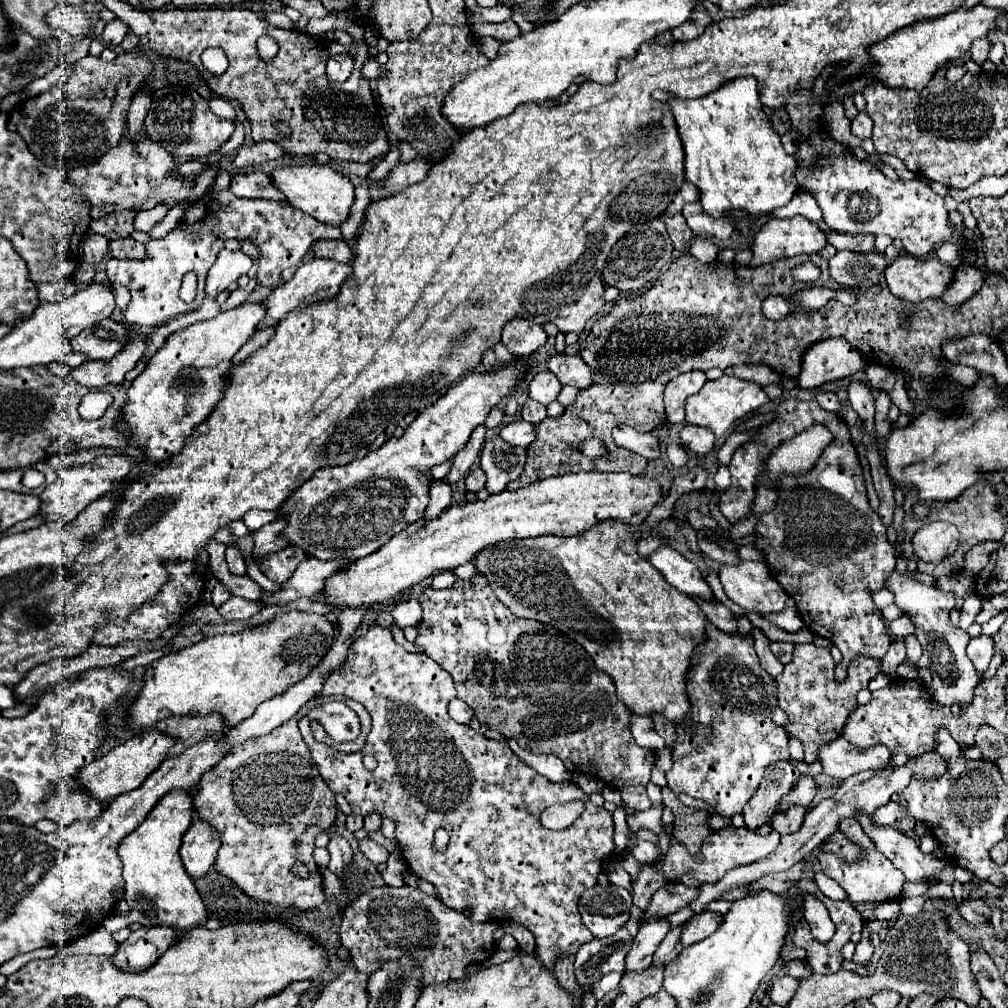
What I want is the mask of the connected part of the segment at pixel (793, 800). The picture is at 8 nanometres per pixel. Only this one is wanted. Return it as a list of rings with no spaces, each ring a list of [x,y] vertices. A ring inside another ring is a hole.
[[[801,775],[801,779],[791,787],[791,791],[777,803],[775,813],[781,813],[781,811],[785,811],[791,805],[803,805],[803,807],[807,807],[813,801],[817,789],[819,787],[817,787],[813,775]]]

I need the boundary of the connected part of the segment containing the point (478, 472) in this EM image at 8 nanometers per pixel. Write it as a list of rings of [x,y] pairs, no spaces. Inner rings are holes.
[[[479,467],[471,469],[469,475],[465,477],[465,487],[467,487],[467,491],[473,491],[473,493],[483,489],[485,487],[485,473],[483,473],[483,469],[479,469]]]

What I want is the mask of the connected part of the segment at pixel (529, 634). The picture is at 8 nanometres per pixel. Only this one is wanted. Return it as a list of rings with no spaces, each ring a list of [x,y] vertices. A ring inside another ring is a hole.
[[[481,573],[473,579],[457,581],[443,591],[427,587],[419,595],[419,603],[423,607],[423,619],[417,623],[415,643],[453,677],[459,699],[475,711],[479,723],[517,741],[519,747],[531,753],[565,755],[565,759],[581,761],[583,765],[591,761],[597,777],[603,781],[615,779],[615,787],[621,791],[623,803],[629,809],[651,809],[653,803],[647,797],[647,783],[651,779],[655,755],[635,743],[629,731],[631,711],[617,699],[613,679],[595,667],[593,659],[579,643],[551,625],[517,619],[511,609],[503,607]]]

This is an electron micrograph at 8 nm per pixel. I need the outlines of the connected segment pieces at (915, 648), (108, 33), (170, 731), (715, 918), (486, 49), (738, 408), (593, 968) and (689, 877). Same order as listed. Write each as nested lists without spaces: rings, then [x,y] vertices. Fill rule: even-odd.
[[[909,635],[909,637],[905,637],[905,645],[907,645],[907,659],[911,663],[917,663],[921,659],[921,655],[923,655],[921,643],[915,639],[915,635]]]
[[[111,19],[101,33],[103,41],[109,45],[119,45],[125,39],[125,35],[127,35],[127,25],[121,19]]]
[[[205,715],[205,717],[169,717],[155,725],[157,731],[175,739],[175,745],[167,751],[167,757],[177,757],[191,745],[197,745],[205,737],[219,739],[223,735],[223,719],[219,715]]]
[[[703,911],[699,915],[693,915],[687,923],[681,925],[681,945],[689,947],[697,941],[703,941],[705,937],[709,937],[721,923],[721,915],[711,913],[711,911]]]
[[[483,37],[483,39],[479,41],[481,53],[485,53],[489,59],[495,59],[495,57],[497,57],[499,45],[501,45],[501,41],[497,41],[497,39],[493,39],[493,37]]]
[[[723,375],[721,379],[717,381],[707,381],[703,385],[703,389],[695,395],[691,395],[687,401],[685,401],[685,421],[691,423],[691,425],[703,425],[703,427],[709,427],[716,438],[720,438],[721,435],[725,435],[725,431],[737,421],[741,419],[743,415],[747,415],[749,411],[755,411],[757,407],[765,405],[769,399],[765,395],[765,391],[761,389],[761,385],[757,383],[751,383],[751,381],[741,381],[737,377],[729,377],[729,375]]]
[[[623,927],[613,937],[593,939],[583,945],[575,955],[575,977],[579,987],[593,987],[605,973],[623,973],[625,955],[631,947],[631,935]]]
[[[745,827],[737,829],[723,829],[723,831],[713,831],[711,837],[707,837],[707,843],[703,843],[701,847],[701,859],[691,857],[683,845],[675,843],[675,839],[671,839],[671,847],[667,851],[667,855],[663,855],[655,865],[641,865],[641,873],[637,879],[633,879],[633,905],[637,905],[639,909],[647,909],[651,895],[665,885],[667,881],[681,881],[687,887],[699,887],[703,881],[707,883],[715,883],[719,881],[729,869],[741,867],[741,865],[749,865],[755,863],[763,857],[767,857],[769,852],[775,850],[779,845],[781,835],[777,831],[771,831],[767,835],[759,835],[755,831],[749,831]]]

